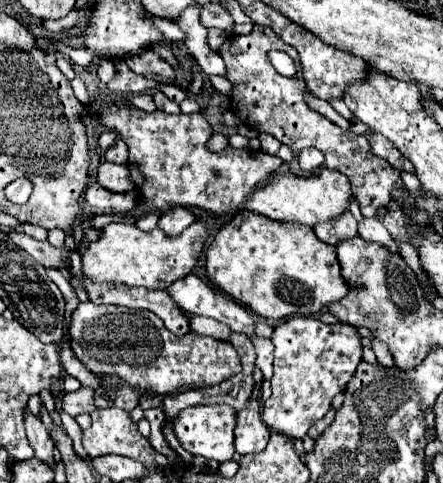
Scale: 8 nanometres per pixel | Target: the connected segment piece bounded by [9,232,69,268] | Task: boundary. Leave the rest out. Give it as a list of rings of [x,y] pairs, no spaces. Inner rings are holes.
[[[11,232],[9,238],[11,238],[11,242],[15,242],[21,250],[25,250],[29,256],[33,256],[45,268],[59,268],[63,260],[69,264],[67,248],[55,248],[47,240],[39,242],[39,240],[33,240],[31,236],[25,236],[19,232]]]

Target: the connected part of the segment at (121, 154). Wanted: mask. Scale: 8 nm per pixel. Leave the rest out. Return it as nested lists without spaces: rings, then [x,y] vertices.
[[[117,140],[107,152],[105,152],[105,160],[107,162],[117,162],[117,164],[127,164],[127,146]]]

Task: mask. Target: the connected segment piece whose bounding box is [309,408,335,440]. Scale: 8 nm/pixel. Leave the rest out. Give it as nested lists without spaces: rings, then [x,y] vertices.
[[[331,408],[317,424],[313,424],[313,428],[309,428],[309,436],[313,438],[313,440],[317,440],[317,436],[321,436],[329,426],[331,426],[331,422],[333,422],[333,416],[335,416],[335,410]]]

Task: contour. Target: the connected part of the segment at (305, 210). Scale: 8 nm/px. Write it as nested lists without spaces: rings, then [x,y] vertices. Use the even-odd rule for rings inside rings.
[[[321,168],[321,172],[307,176],[307,178],[285,172],[285,174],[273,176],[261,190],[253,192],[247,198],[245,208],[253,210],[257,214],[263,214],[271,220],[277,220],[277,222],[293,222],[293,224],[313,228],[315,224],[337,220],[339,216],[349,212],[351,196],[353,196],[353,192],[351,192],[347,176],[343,176],[339,172]]]

